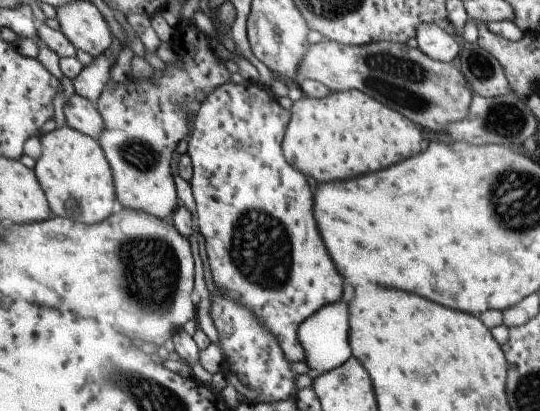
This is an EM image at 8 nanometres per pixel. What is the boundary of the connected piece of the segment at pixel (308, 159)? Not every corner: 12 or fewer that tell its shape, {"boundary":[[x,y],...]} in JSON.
{"boundary":[[350,89],[293,102],[285,161],[316,180],[388,168],[422,129]]}

